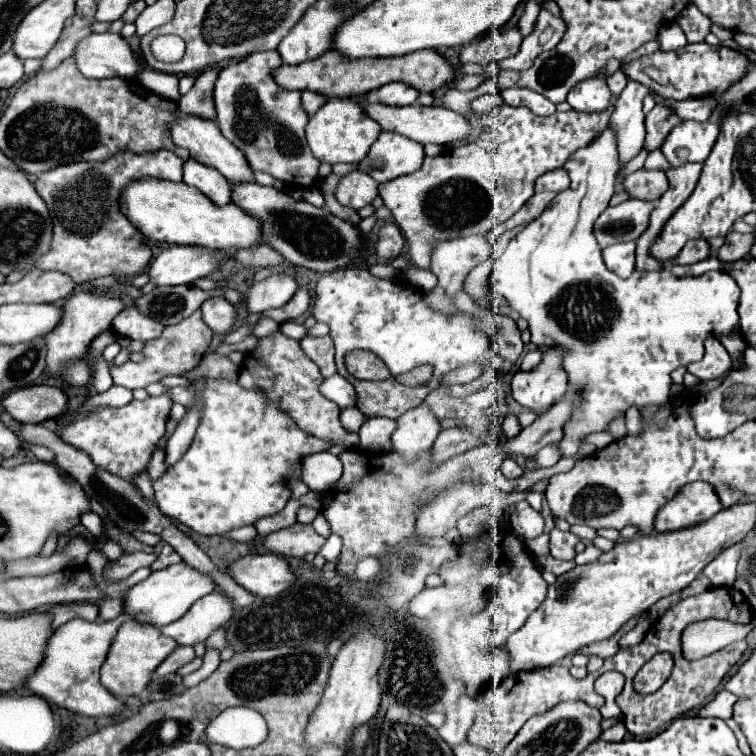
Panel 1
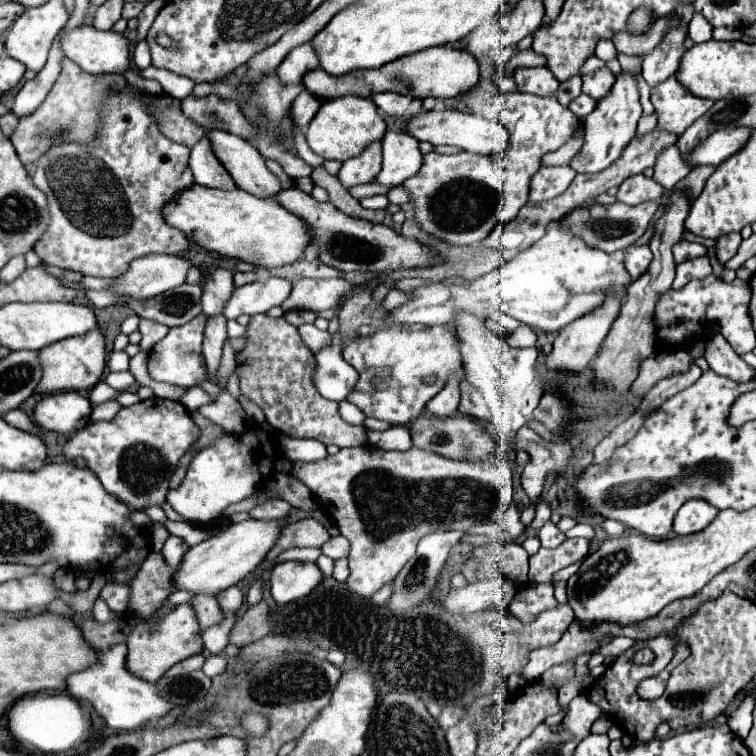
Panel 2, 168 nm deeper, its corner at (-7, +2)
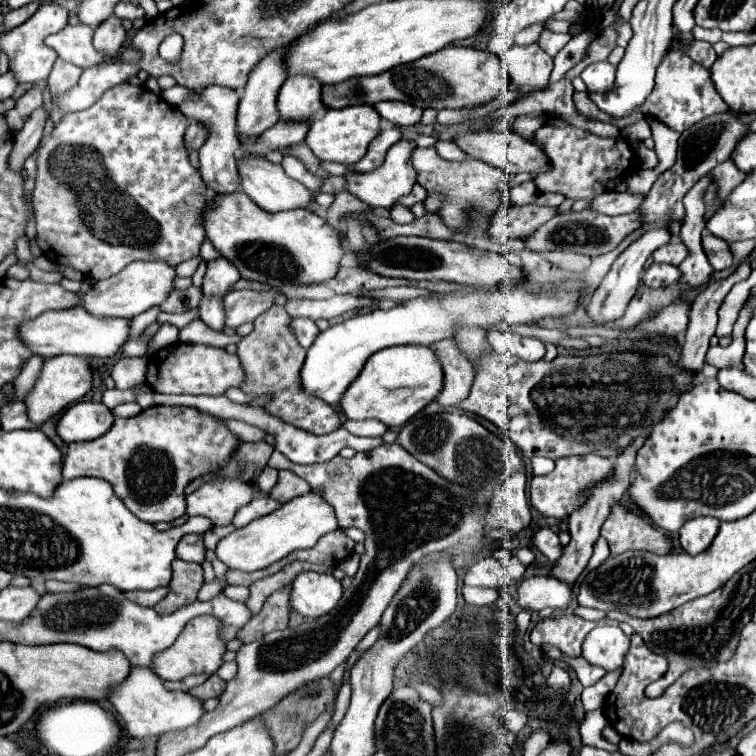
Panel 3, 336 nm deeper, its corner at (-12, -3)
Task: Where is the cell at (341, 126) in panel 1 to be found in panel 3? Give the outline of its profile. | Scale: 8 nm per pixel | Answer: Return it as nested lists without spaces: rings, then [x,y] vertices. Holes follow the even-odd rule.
[[[356,105],[344,109],[328,109],[324,117],[318,117],[310,123],[310,131],[306,135],[306,145],[320,161],[336,161],[344,165],[352,165],[366,155],[370,141],[380,133],[380,115],[372,105]]]

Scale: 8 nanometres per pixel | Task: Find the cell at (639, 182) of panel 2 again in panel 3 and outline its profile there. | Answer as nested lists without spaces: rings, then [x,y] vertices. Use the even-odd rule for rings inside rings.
[[[606,191],[592,201],[592,209],[604,211],[606,215],[622,215],[622,213],[636,211],[642,205],[642,201],[644,201],[644,195],[638,195],[638,193]]]

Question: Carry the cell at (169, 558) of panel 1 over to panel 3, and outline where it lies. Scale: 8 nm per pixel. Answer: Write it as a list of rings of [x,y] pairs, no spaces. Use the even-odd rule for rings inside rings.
[[[184,535],[176,547],[176,557],[190,563],[202,563],[204,561],[202,535]]]

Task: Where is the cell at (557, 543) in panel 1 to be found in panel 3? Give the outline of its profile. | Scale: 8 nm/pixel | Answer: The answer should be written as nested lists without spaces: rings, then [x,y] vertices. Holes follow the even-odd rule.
[[[544,527],[544,529],[536,531],[536,535],[534,535],[534,547],[544,557],[548,557],[550,561],[556,561],[562,555],[562,545],[560,545],[558,533],[554,529],[550,529],[550,527]]]

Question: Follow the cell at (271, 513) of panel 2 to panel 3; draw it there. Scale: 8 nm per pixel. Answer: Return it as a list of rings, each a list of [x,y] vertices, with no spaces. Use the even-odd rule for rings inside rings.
[[[262,495],[262,497],[256,497],[252,499],[248,505],[244,505],[236,517],[234,517],[234,525],[236,527],[244,527],[248,525],[250,521],[258,519],[258,517],[264,517],[264,515],[270,515],[272,511],[276,511],[278,507],[282,507],[282,503],[278,503],[276,499],[268,497],[268,495]]]

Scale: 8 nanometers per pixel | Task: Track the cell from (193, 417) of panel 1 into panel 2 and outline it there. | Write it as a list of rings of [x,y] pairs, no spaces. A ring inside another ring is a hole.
[[[223,314],[211,316],[205,324],[205,342],[203,342],[203,354],[207,362],[209,380],[215,380],[225,340],[227,340],[227,318]]]

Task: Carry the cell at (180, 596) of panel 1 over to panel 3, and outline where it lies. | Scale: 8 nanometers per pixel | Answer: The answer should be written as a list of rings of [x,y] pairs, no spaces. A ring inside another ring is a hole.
[[[308,493],[302,497],[296,497],[288,503],[284,503],[284,507],[276,509],[272,515],[260,517],[252,523],[248,523],[242,529],[232,531],[230,535],[226,535],[218,547],[218,559],[222,563],[226,563],[228,569],[238,569],[238,571],[258,571],[264,569],[276,561],[280,561],[282,557],[286,557],[288,553],[296,551],[296,549],[308,549],[314,547],[316,541],[320,539],[320,535],[336,531],[338,523],[334,517],[332,507],[328,507],[328,503],[324,503],[324,499],[320,497],[320,493]]]

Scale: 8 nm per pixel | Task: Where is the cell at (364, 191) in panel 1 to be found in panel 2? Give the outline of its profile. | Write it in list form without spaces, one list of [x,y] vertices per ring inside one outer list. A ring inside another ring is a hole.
[[[381,140],[369,144],[359,156],[345,160],[339,170],[339,180],[345,188],[373,182],[381,170]]]

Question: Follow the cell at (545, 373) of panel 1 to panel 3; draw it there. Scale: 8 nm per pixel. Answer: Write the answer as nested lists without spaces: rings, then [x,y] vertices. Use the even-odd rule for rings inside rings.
[[[648,229],[638,241],[634,241],[612,265],[612,269],[608,271],[608,275],[604,277],[604,281],[600,283],[600,287],[594,291],[592,295],[592,301],[588,303],[586,307],[586,313],[588,317],[598,323],[598,325],[604,325],[604,323],[612,323],[616,319],[620,319],[628,307],[628,303],[632,301],[638,285],[640,285],[640,275],[642,275],[642,269],[648,261],[648,257],[658,249],[662,247],[664,243],[670,241],[670,233],[666,229]]]

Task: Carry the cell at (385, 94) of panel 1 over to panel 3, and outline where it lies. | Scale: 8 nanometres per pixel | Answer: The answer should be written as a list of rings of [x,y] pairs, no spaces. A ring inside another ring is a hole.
[[[380,101],[374,105],[374,109],[396,127],[412,127],[420,123],[420,117],[422,117],[420,107],[414,107],[402,101]]]

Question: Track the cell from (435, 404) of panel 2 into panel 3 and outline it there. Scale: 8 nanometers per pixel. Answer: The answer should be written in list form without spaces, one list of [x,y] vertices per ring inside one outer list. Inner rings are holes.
[[[444,339],[440,343],[432,343],[430,347],[440,357],[444,369],[444,387],[438,395],[438,403],[444,409],[456,407],[470,393],[474,381],[474,369],[468,363],[468,359],[460,353],[454,339]]]

